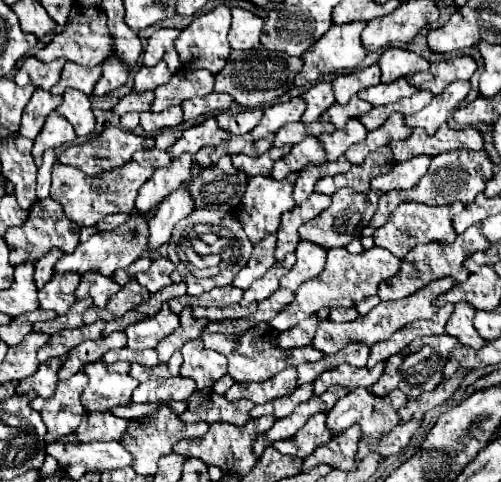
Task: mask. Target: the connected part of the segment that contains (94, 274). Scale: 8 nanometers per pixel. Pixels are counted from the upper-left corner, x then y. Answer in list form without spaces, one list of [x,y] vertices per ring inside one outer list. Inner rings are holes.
[[[88,271],[80,279],[80,285],[76,289],[76,297],[90,295],[94,299],[96,307],[106,307],[108,297],[114,295],[116,291],[120,291],[120,285],[112,277],[106,277],[100,271]]]

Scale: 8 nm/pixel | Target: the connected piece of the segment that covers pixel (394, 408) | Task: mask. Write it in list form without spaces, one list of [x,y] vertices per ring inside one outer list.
[[[352,389],[346,397],[338,399],[336,405],[328,411],[328,427],[332,429],[332,435],[340,435],[344,433],[350,425],[358,423],[360,429],[362,429],[362,435],[364,437],[380,437],[382,433],[390,431],[392,427],[396,427],[400,423],[400,417],[398,417],[398,409],[404,407],[408,403],[408,397],[402,393],[402,391],[392,391],[388,393],[386,397],[378,397],[374,395],[370,389]]]

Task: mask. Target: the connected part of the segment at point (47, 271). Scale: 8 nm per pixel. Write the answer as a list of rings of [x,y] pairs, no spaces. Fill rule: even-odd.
[[[52,249],[48,251],[48,255],[40,257],[36,261],[36,271],[34,271],[34,279],[36,279],[36,285],[38,287],[44,287],[44,283],[48,283],[54,275],[54,263],[62,257],[64,253],[60,249]]]

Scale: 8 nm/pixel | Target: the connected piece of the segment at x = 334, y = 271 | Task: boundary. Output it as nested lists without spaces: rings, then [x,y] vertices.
[[[372,247],[370,251],[364,251],[358,255],[352,255],[346,249],[328,249],[324,271],[316,279],[310,279],[308,283],[304,283],[304,287],[296,291],[294,303],[284,307],[270,321],[270,325],[276,331],[286,331],[288,327],[294,327],[298,321],[310,317],[314,311],[320,311],[322,307],[354,307],[362,299],[376,295],[378,285],[384,279],[398,275],[400,267],[402,267],[402,259],[384,251],[382,247]]]

